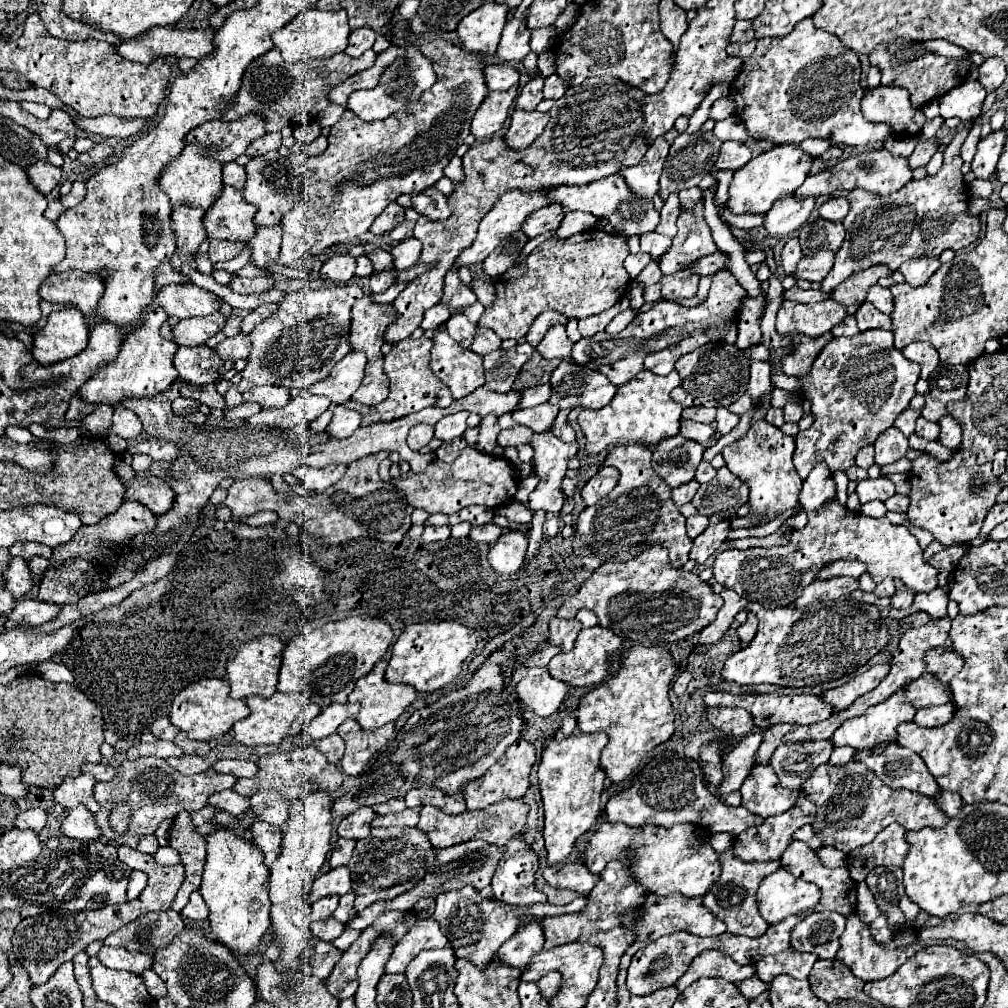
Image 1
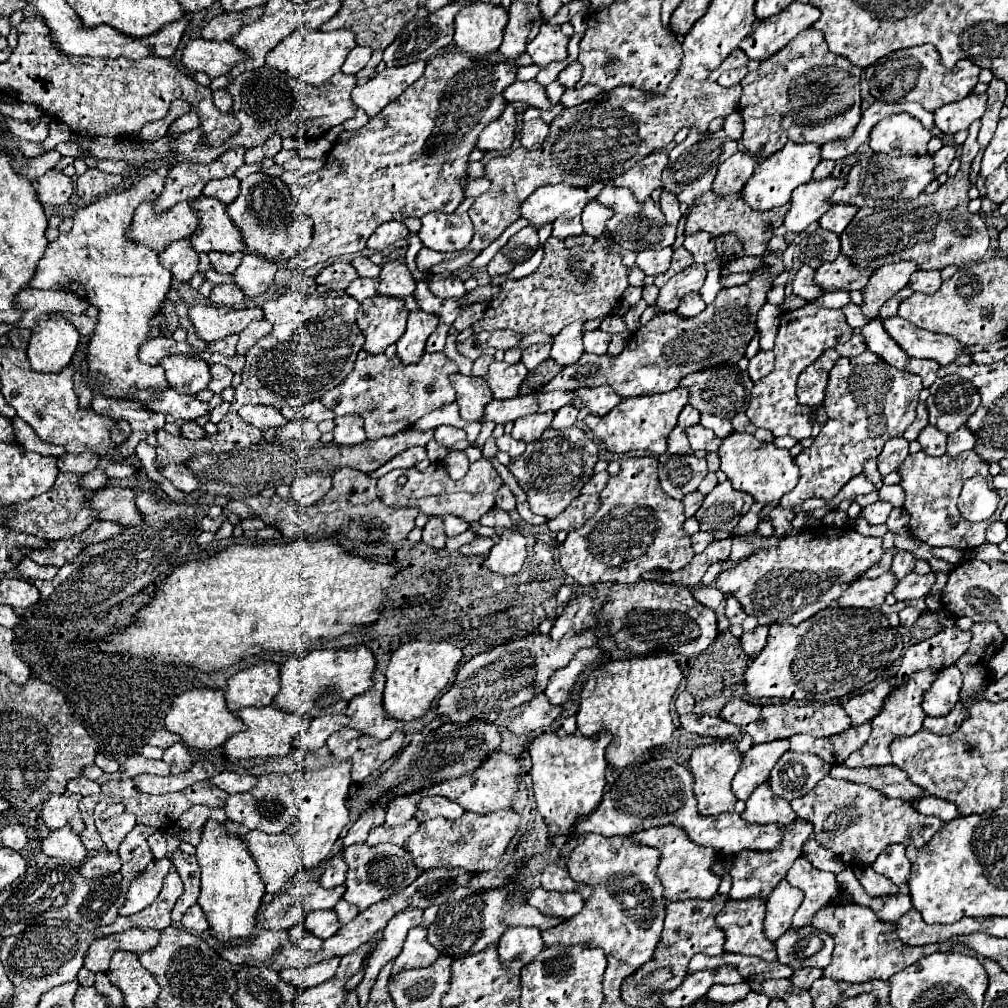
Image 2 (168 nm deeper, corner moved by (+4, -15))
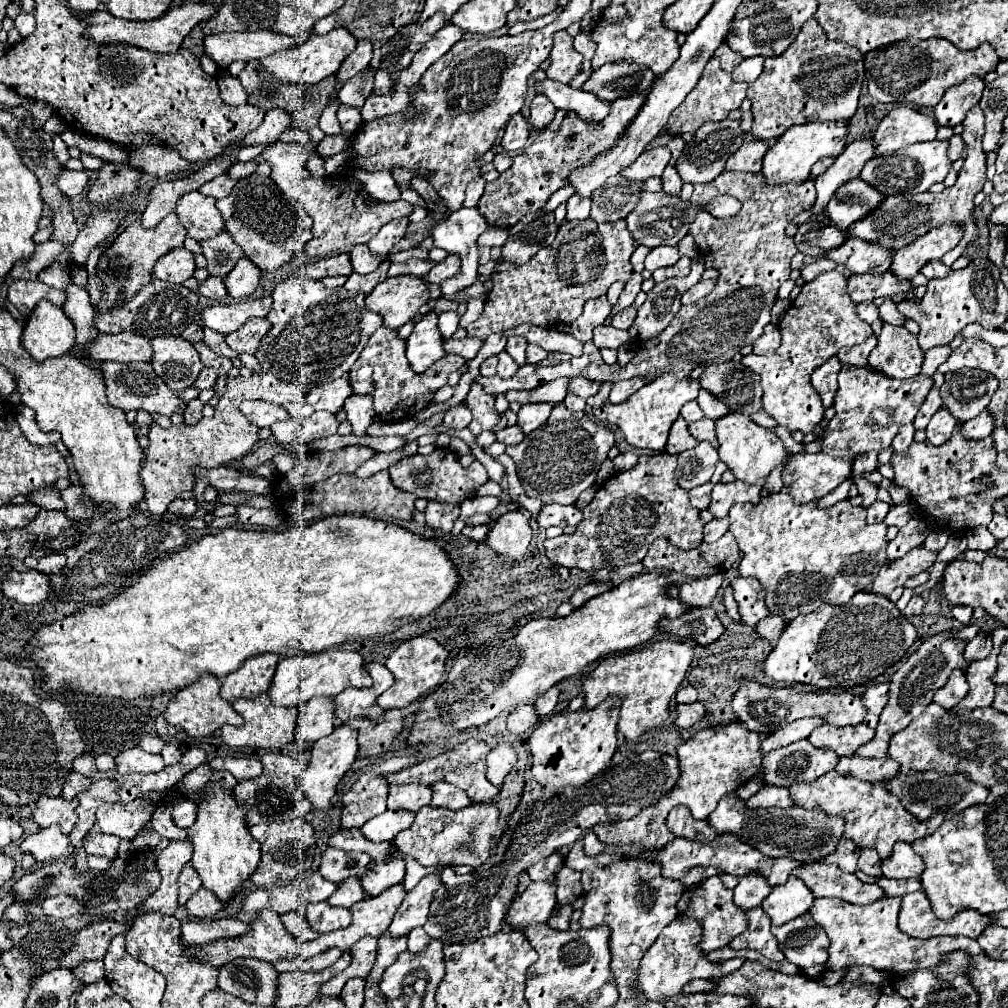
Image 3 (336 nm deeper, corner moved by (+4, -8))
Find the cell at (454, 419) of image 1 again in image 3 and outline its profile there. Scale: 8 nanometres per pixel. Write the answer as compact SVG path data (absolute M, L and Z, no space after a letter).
M460 403L460 405L452 407L452 409L444 415L444 423L442 423L442 425L450 427L450 429L456 429L456 431L462 431L462 429L468 427L470 421L472 421L472 413L466 409L466 405Z

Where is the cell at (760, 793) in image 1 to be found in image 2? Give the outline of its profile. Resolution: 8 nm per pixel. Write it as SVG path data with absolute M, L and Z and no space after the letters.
M768 782L760 784L752 796L746 800L746 810L742 812L742 818L746 822L756 824L792 824L796 820L796 814L788 800L782 800L780 796L774 796Z

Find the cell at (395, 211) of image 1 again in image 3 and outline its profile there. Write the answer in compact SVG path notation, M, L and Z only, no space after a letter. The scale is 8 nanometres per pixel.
M408 217L402 219L392 219L390 223L386 223L370 241L368 247L372 253L378 253L378 257L386 259L386 255L390 253L390 249L404 237L406 229L408 229Z

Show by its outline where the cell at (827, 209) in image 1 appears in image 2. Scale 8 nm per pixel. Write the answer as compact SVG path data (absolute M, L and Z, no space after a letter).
M834 204L822 218L820 218L820 226L824 230L830 230L834 234L842 234L844 228L850 224L850 220L856 216L858 206L852 204Z

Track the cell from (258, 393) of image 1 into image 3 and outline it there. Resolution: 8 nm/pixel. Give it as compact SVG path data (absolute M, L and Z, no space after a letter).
M244 401L240 405L240 411L258 427L270 427L276 421L288 419L288 413L280 405L268 401Z

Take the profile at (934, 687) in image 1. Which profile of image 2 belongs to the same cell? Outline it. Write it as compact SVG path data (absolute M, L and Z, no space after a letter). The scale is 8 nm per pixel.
M956 664L940 670L938 680L932 684L932 688L924 694L922 700L926 716L946 716L960 700L960 688L962 688L962 674L956 668Z

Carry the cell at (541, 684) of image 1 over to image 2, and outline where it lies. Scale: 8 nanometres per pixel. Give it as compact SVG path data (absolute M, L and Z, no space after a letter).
M544 694L536 696L530 704L526 704L526 708L508 724L508 730L516 736L522 734L530 734L536 730L542 730L546 726L550 726L554 722L554 718L560 716L562 708L552 706Z

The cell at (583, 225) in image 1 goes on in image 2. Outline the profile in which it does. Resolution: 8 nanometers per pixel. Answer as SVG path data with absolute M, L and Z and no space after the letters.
M590 202L582 212L582 226L588 236L600 236L606 230L606 220L614 214L614 210L604 208L598 202Z

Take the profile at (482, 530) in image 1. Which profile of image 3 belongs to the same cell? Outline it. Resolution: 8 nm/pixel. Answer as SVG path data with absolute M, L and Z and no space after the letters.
M466 525L462 529L462 535L464 537L470 537L474 541L486 541L486 535L488 535L490 527L488 525Z

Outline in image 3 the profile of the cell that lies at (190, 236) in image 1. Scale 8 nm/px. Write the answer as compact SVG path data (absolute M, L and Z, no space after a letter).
M186 247L172 249L170 253L162 255L152 271L154 279L170 281L170 283L184 283L188 277L192 277L196 265L194 265L194 253Z

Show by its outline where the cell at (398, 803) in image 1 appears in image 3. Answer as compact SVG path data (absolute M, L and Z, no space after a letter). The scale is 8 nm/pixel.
M390 785L388 795L388 809L398 811L420 811L422 807L430 805L432 789L424 785Z

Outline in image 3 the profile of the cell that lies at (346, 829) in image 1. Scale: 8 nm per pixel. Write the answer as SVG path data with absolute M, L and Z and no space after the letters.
M364 773L350 791L342 795L342 829L362 827L368 819L384 813L388 787L386 777Z

